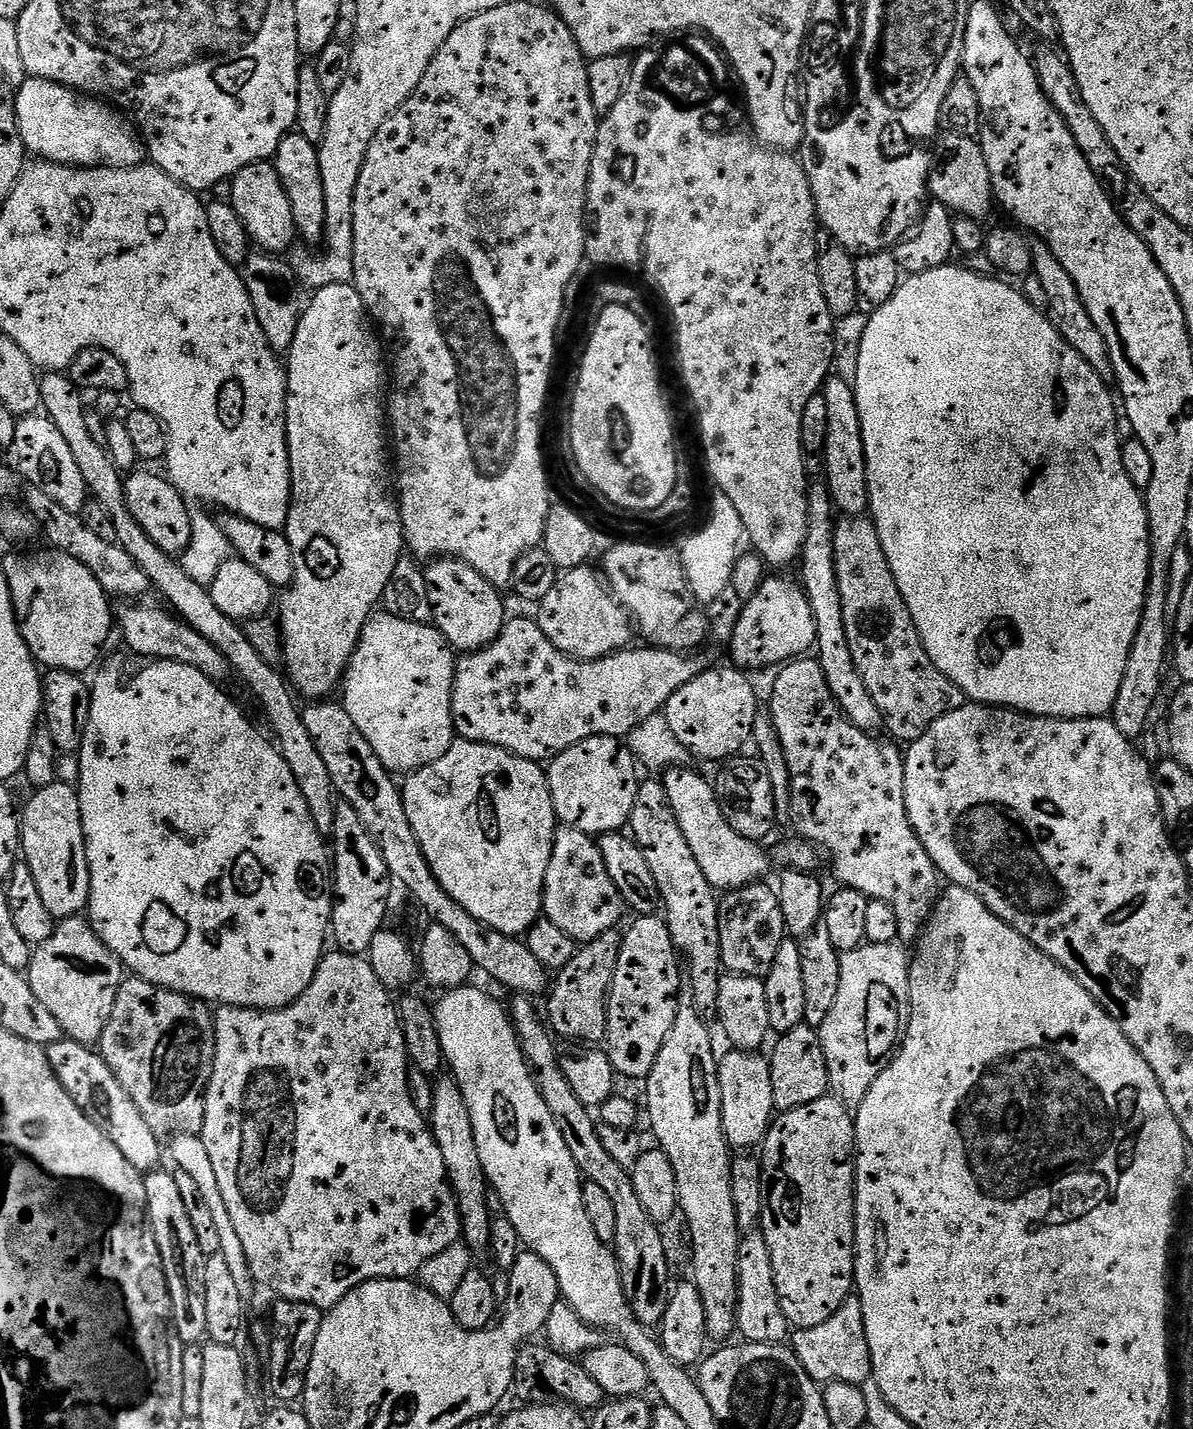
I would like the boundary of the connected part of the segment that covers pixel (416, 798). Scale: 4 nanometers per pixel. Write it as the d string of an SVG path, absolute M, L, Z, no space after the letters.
M457 738L453 740L450 750L446 750L446 754L442 754L442 758L438 758L438 762L425 764L423 768L413 771L405 780L408 781L402 784L402 795L406 818L410 818L414 838L418 838L418 846L430 866L434 878L438 878L442 890L446 890L446 894L450 894L450 898L454 898L454 902L458 902L458 906L462 906L462 910L466 910L466 914L470 914L475 920L482 922L491 931L501 932L503 936L513 938L523 937L529 928L533 928L538 923L544 911L544 883L558 831L554 798L548 785L547 771L537 761L516 756L504 748Z

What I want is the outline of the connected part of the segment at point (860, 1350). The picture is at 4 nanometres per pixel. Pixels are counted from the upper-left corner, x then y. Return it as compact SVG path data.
M849 1298L829 1320L822 1322L822 1326L805 1328L797 1331L795 1336L797 1356L795 1359L803 1375L811 1378L817 1385L864 1386L869 1383L872 1375L872 1359L870 1346L866 1342L866 1326L862 1318L862 1306L859 1299Z

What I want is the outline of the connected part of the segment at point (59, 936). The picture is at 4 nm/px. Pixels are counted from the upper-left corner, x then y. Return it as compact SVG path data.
M83 915L71 916L69 920L61 920L56 925L56 933L49 940L42 942L32 953L32 961L26 969L28 985L36 996L36 1002L43 1011L60 1027L61 1033L69 1041L85 1046L92 1046L104 1033L110 1014L114 1010L114 1002L118 998L118 990L125 979L126 969L120 960L106 945L100 941L93 931L91 923Z

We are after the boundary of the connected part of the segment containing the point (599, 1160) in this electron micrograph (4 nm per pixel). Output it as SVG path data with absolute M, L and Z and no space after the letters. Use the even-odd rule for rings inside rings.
M524 996L515 997L511 1008L510 1019L516 1032L520 1049L528 1065L536 1073L537 1084L540 1092L546 1098L546 1104L550 1112L554 1114L557 1127L562 1132L566 1146L573 1155L575 1164L581 1175L594 1185L598 1185L610 1198L612 1209L615 1212L616 1226L614 1234L617 1238L614 1243L614 1253L618 1262L620 1278L623 1282L625 1294L630 1300L644 1300L646 1294L650 1293L652 1280L650 1274L656 1274L660 1282L668 1278L668 1264L666 1262L666 1248L660 1234L661 1229L655 1221L642 1208L637 1194L634 1192L631 1175L613 1157L608 1154L603 1142L600 1140L599 1129L591 1118L591 1111L578 1101L569 1080L559 1067L558 1051L554 1048L553 1035L539 1020L532 1004ZM646 1293L646 1294L644 1294Z

